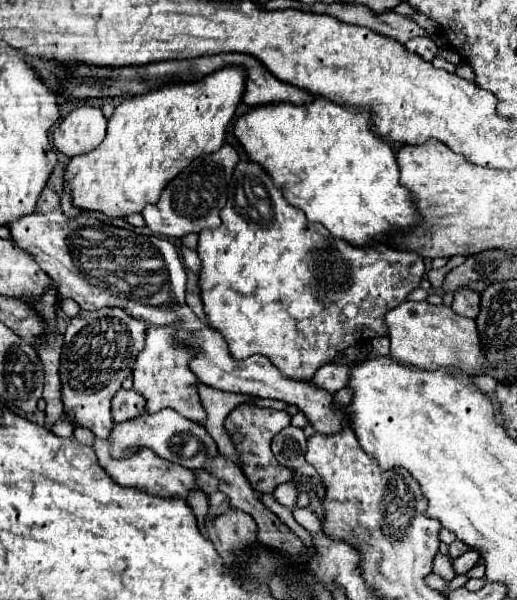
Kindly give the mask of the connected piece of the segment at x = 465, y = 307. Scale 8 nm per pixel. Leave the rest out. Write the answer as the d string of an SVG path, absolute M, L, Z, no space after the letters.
M460 288L454 292L454 302L452 302L452 310L460 316L466 318L476 318L478 310L480 310L480 294L470 290L470 288Z

